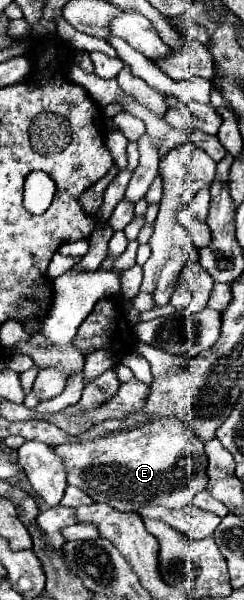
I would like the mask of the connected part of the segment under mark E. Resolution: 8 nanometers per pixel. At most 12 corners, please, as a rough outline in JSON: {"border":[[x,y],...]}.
{"border":[[177,418],[57,446],[121,512],[193,502],[205,444]]}

